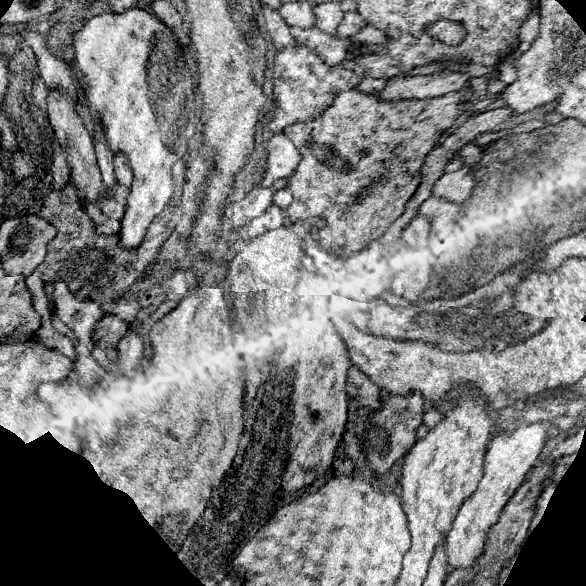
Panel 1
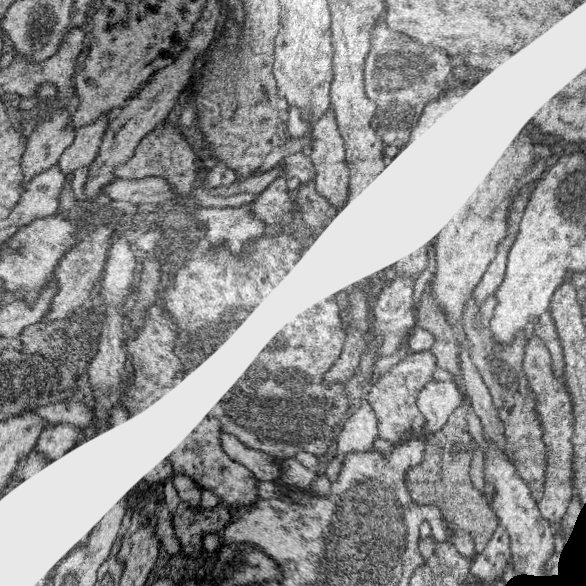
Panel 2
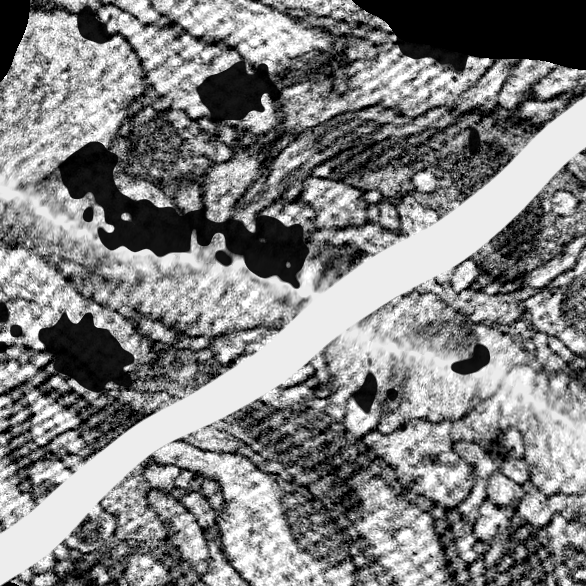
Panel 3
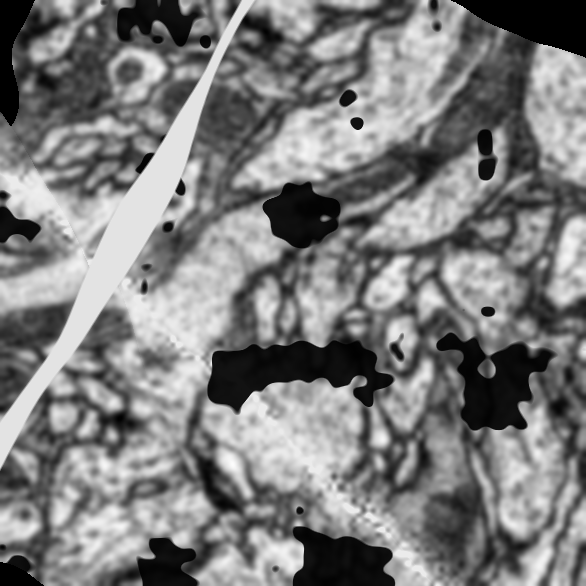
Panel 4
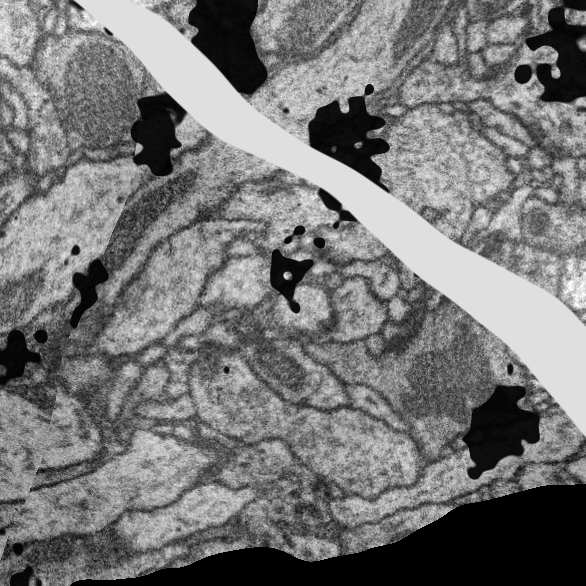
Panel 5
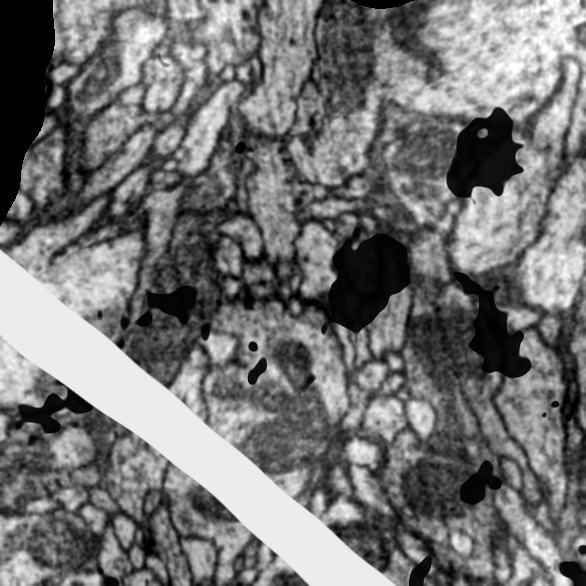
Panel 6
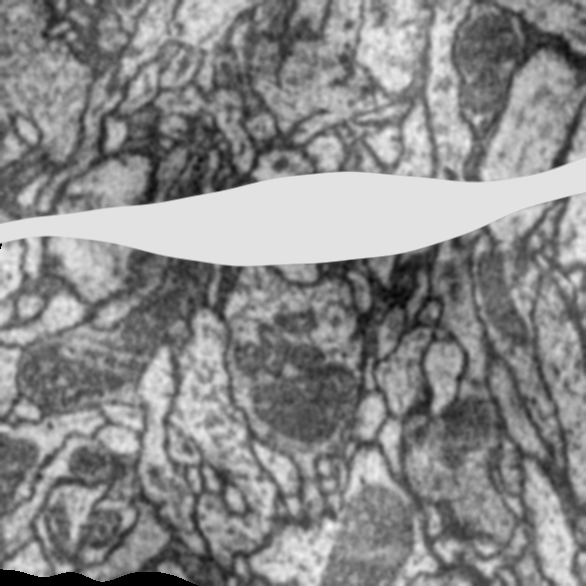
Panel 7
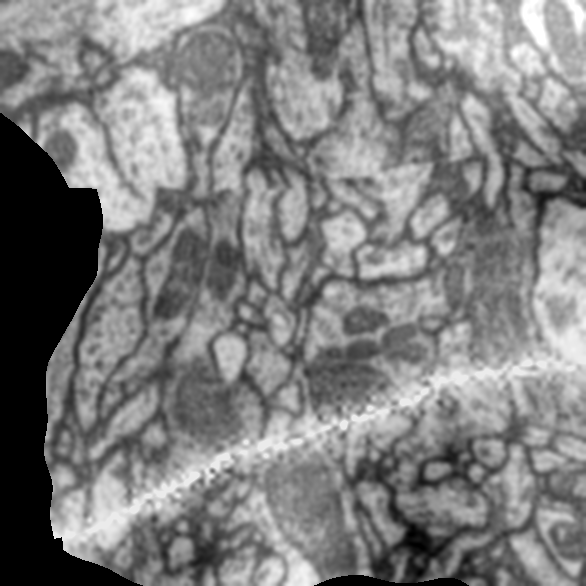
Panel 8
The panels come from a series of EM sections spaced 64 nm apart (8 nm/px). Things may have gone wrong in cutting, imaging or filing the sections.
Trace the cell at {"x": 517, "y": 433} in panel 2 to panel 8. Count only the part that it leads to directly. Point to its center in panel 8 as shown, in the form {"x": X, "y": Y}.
{"x": 172, "y": 272}

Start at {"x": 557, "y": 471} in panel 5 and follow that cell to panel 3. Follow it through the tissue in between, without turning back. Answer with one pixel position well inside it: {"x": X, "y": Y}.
{"x": 563, "y": 80}

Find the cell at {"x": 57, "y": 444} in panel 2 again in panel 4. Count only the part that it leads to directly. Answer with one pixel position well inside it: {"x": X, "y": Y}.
{"x": 57, "y": 385}

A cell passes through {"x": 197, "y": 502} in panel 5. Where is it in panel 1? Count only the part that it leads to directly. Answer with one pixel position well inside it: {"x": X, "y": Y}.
{"x": 510, "y": 456}

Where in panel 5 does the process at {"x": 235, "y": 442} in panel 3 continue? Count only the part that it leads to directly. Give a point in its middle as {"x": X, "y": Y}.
{"x": 100, "y": 90}

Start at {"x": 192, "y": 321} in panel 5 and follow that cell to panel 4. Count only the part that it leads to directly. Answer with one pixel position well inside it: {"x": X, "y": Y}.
{"x": 423, "y": 266}

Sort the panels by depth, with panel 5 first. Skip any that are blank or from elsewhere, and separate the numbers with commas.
5, 4, 1, 3, 6, 8, 7, 2

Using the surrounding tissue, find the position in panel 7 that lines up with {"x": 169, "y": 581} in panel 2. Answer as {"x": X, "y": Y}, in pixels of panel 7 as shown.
{"x": 186, "y": 566}

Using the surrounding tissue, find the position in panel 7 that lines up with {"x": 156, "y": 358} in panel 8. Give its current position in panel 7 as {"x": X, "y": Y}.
{"x": 513, "y": 378}

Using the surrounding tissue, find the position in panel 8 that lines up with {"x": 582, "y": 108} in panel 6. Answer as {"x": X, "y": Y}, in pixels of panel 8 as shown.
{"x": 69, "y": 51}

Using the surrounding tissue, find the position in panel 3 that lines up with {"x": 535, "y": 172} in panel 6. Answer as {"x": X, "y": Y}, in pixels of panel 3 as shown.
{"x": 184, "y": 60}

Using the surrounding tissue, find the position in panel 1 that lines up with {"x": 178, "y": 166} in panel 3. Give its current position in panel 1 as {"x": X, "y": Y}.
{"x": 371, "y": 410}

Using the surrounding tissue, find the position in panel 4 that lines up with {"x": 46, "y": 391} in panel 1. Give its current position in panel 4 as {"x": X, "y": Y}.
{"x": 312, "y": 6}

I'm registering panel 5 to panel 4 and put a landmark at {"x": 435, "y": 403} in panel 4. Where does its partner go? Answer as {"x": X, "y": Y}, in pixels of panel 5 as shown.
{"x": 339, "y": 352}

